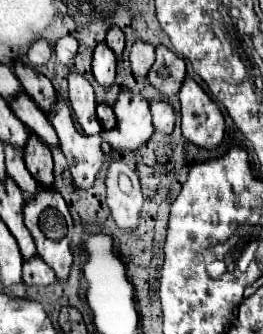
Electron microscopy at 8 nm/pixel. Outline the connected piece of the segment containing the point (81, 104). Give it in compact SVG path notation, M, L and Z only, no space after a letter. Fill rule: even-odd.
M70 69L68 73L68 95L70 95L70 107L84 129L86 135L98 135L102 131L98 117L96 117L96 99L94 89L88 83L88 79L78 73L76 69Z

